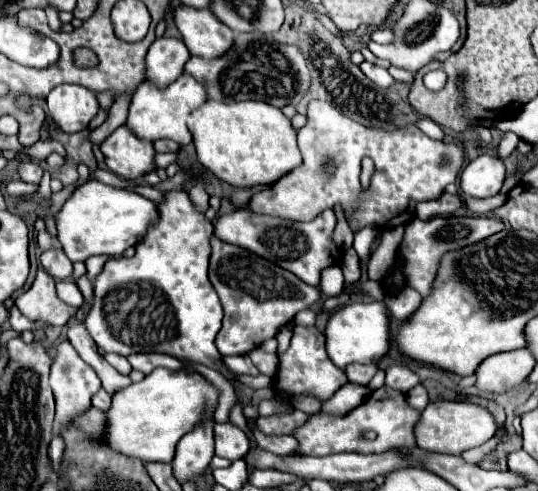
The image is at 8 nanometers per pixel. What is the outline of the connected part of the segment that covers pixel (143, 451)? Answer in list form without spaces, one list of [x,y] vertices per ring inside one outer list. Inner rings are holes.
[[[155,369],[143,381],[131,383],[129,387],[115,391],[111,407],[105,411],[105,443],[109,449],[115,449],[127,457],[141,459],[143,463],[171,463],[175,455],[175,447],[183,435],[187,435],[199,421],[211,415],[217,407],[219,391],[199,373],[185,373],[185,371],[169,371],[169,369]]]

